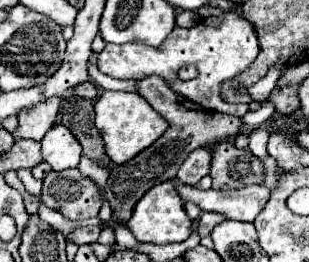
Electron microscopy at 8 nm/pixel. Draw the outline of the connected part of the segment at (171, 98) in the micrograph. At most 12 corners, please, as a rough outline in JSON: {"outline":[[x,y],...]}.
{"outline":[[163,77],[137,93],[169,123],[151,147],[111,171],[113,217],[175,179],[193,149],[245,131],[241,117],[199,109]]}

